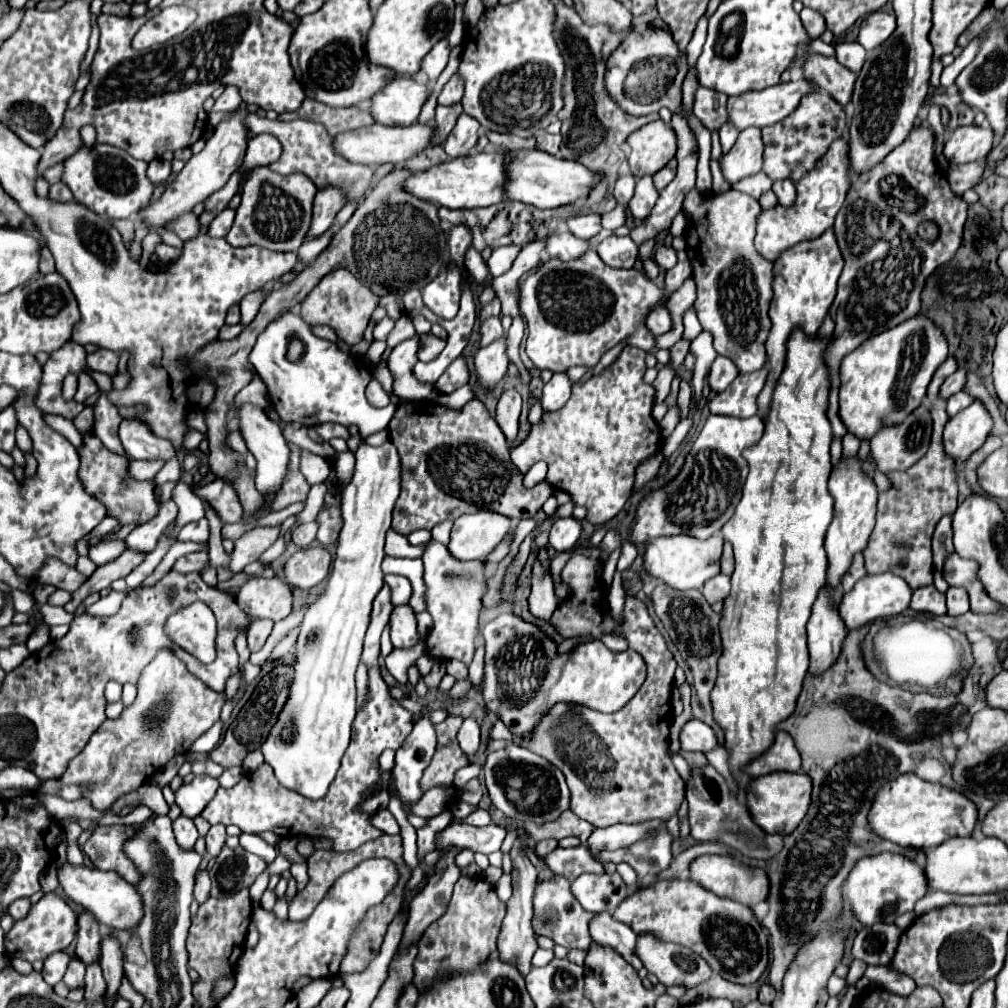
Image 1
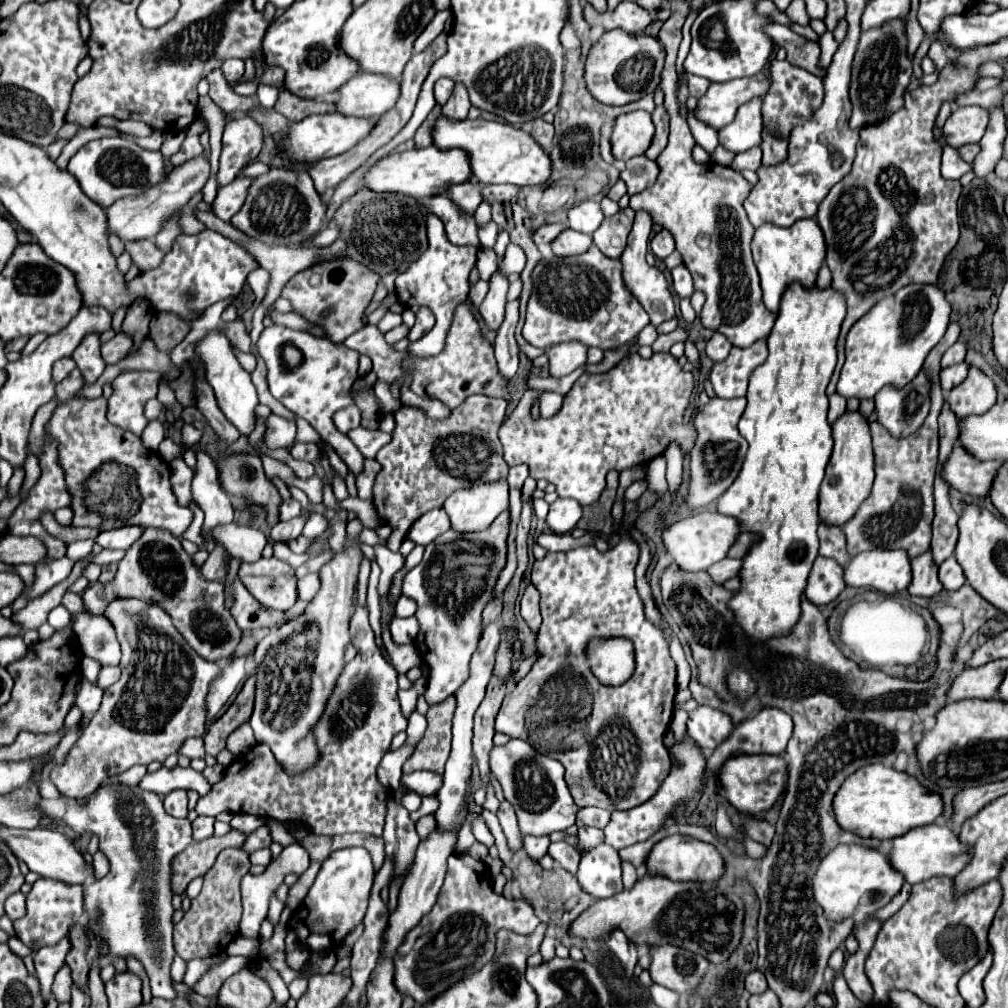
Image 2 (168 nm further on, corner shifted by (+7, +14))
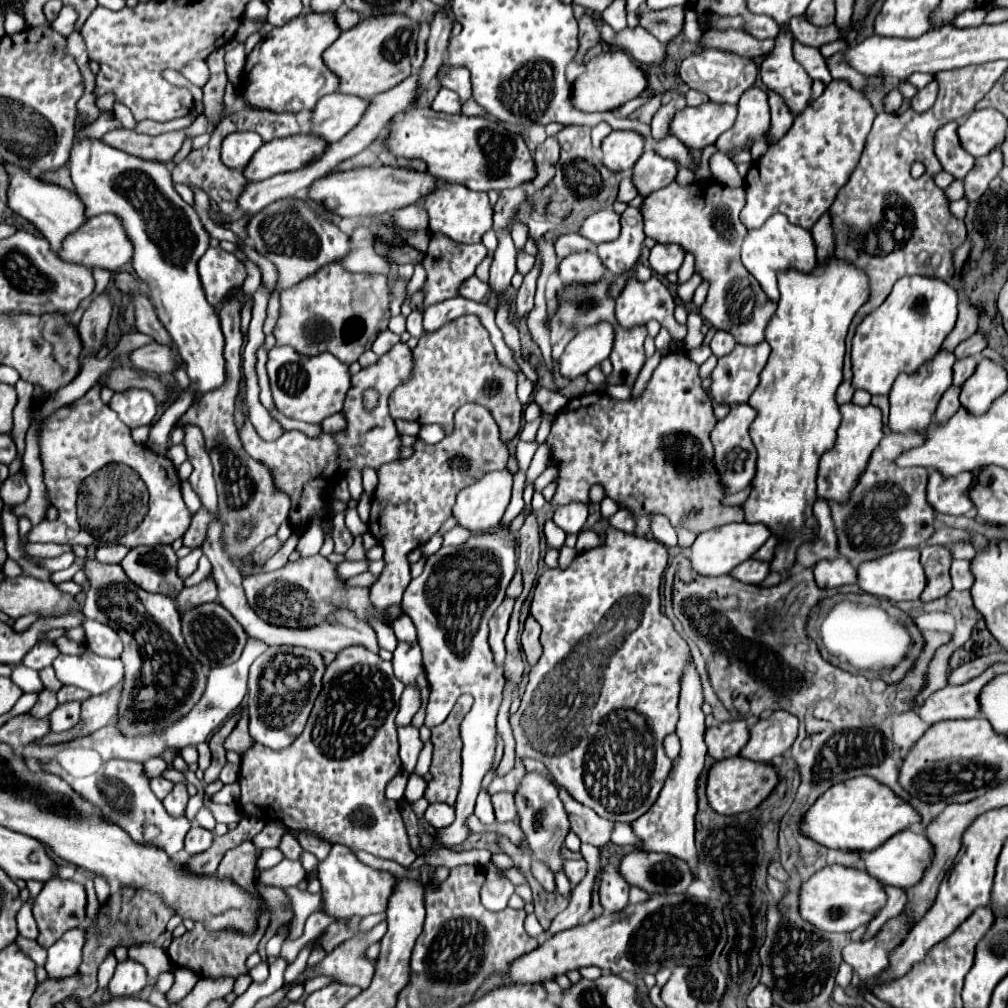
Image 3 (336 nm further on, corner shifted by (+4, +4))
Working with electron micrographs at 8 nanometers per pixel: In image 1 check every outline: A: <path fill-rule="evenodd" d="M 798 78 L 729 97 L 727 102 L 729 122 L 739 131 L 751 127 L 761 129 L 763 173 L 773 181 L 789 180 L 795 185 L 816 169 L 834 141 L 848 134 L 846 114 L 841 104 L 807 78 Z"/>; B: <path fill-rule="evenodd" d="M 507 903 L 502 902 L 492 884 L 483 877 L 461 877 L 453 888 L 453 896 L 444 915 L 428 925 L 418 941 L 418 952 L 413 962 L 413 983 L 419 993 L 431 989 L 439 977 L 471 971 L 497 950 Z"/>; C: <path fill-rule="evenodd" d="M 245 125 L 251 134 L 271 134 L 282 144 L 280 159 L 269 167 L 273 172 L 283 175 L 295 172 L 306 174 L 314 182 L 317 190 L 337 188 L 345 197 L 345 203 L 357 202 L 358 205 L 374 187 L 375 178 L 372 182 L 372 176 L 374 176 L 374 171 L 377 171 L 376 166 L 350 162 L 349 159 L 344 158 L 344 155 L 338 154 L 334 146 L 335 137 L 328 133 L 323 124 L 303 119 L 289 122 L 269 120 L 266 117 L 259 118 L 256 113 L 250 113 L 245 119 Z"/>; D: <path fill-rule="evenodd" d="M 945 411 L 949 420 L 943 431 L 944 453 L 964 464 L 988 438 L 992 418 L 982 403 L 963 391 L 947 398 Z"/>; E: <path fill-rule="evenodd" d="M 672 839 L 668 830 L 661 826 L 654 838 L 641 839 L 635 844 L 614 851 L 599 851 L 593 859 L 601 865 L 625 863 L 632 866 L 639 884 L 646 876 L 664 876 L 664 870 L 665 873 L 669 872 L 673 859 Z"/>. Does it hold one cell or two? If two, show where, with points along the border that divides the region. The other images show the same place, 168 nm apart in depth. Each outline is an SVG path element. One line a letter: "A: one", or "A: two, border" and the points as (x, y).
A: two, border (818, 88), (813, 94), (803, 99), (798, 107), (782, 120), (761, 129)
B: one
C: one
D: two, border (975, 400), (962, 410), (949, 418)
E: one

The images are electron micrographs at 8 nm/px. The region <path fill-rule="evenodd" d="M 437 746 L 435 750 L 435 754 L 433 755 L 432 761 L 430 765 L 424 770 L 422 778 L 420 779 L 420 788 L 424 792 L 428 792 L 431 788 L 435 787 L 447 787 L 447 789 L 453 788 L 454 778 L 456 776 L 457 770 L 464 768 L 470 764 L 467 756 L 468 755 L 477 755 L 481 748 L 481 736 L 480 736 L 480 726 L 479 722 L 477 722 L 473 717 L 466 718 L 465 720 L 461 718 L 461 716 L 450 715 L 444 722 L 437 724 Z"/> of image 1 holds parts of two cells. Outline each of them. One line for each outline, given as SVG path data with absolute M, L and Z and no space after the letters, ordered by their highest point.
M450 715L444 722L437 724L435 754L419 782L423 793L435 787L453 788L457 770L470 764L457 740L457 732L462 721L461 716Z
M473 717L463 719L457 732L457 740L464 755L477 755L481 748L480 726Z

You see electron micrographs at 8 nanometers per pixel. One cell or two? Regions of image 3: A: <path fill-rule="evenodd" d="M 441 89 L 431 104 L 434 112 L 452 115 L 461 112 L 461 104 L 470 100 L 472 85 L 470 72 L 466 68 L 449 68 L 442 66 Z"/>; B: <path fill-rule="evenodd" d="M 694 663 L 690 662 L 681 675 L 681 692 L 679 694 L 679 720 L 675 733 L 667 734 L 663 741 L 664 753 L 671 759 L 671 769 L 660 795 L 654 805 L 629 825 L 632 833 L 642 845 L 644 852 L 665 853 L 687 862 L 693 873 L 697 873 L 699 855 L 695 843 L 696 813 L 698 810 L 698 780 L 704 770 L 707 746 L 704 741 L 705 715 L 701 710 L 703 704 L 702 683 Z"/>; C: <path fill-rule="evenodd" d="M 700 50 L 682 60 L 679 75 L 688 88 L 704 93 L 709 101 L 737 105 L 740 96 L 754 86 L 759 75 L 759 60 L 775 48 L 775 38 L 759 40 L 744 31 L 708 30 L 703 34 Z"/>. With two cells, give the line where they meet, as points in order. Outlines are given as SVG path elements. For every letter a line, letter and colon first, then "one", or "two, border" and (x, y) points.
A: two, border (441, 87), (451, 89), (458, 96), (461, 103)
B: two, border (676, 733), (680, 749), (672, 761)
C: two, border (700, 44), (739, 53), (758, 60)

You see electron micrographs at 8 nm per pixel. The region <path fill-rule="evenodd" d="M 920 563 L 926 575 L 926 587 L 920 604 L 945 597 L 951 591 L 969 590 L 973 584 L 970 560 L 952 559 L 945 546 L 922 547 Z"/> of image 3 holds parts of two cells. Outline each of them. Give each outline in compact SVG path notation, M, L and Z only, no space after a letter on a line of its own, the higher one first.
M925 545L922 547L920 563L926 575L926 587L920 596L920 604L945 597L953 591L949 568L952 555L945 546Z
M956 560L949 568L953 591L969 590L973 584L973 577L970 570L970 560Z

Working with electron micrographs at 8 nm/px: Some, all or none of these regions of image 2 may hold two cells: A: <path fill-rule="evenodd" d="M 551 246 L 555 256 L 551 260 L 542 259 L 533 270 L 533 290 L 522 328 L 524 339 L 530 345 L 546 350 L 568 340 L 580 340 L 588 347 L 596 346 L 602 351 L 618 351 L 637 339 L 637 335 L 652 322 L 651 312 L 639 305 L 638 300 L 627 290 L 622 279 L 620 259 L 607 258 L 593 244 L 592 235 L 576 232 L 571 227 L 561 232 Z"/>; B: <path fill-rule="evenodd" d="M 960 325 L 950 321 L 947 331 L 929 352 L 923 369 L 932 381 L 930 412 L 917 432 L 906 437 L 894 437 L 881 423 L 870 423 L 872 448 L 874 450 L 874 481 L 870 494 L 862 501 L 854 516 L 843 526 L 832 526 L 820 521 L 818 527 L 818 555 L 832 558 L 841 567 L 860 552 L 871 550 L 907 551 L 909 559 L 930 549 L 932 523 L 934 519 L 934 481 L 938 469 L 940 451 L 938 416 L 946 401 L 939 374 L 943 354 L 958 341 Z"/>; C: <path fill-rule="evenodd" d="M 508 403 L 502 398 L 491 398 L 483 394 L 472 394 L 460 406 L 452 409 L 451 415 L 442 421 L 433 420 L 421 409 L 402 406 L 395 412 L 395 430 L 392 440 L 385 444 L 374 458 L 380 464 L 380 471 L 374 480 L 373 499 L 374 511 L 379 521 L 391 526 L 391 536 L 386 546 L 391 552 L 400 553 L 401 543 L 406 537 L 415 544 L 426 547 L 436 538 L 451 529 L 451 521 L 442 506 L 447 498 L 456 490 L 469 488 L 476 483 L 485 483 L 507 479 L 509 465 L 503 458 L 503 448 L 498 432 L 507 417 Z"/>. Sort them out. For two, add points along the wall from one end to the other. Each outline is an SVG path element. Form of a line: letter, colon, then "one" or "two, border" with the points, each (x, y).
A: two, border (593, 246), (578, 255), (554, 257)
B: two, border (842, 526), (841, 529), (845, 536), (847, 559), (849, 561)
C: two, border (441, 507), (433, 508), (421, 515), (408, 529), (408, 536)

